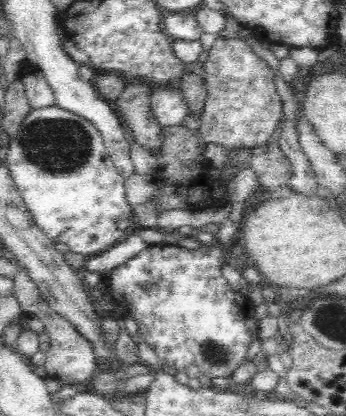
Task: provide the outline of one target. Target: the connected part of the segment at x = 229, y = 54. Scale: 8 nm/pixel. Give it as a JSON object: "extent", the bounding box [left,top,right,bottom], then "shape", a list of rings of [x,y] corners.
{"extent":[200,37,283,151],"shape":[[[218,37],[203,69],[207,97],[200,117],[202,140],[216,142],[227,151],[252,149],[267,142],[283,116],[282,100],[276,93],[273,71],[268,64],[242,38]]]}

